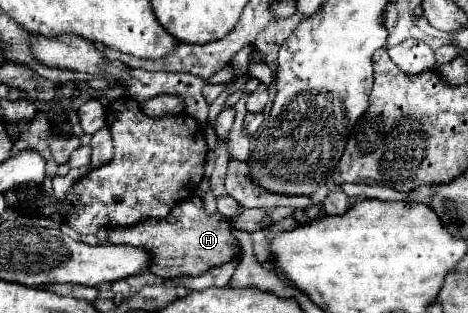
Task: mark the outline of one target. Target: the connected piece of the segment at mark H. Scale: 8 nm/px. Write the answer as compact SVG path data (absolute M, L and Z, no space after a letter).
M191 196L181 204L175 204L173 212L163 220L145 220L129 228L113 228L109 230L107 240L109 244L127 244L147 250L151 254L149 272L159 278L199 276L213 266L229 262L239 250L231 224L221 214L207 214L199 196Z

